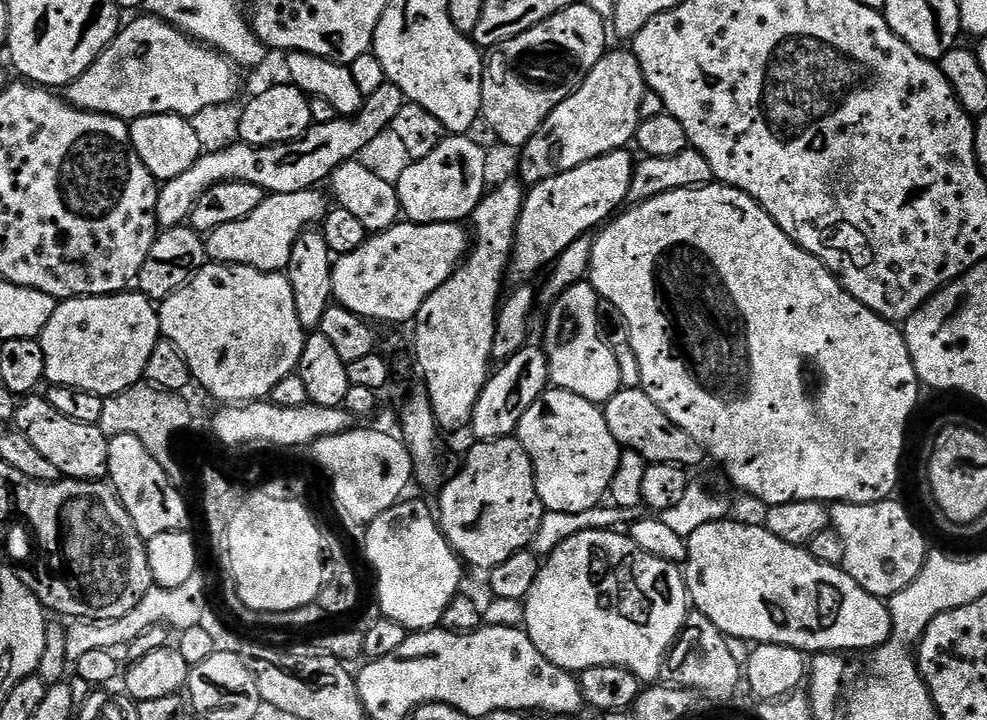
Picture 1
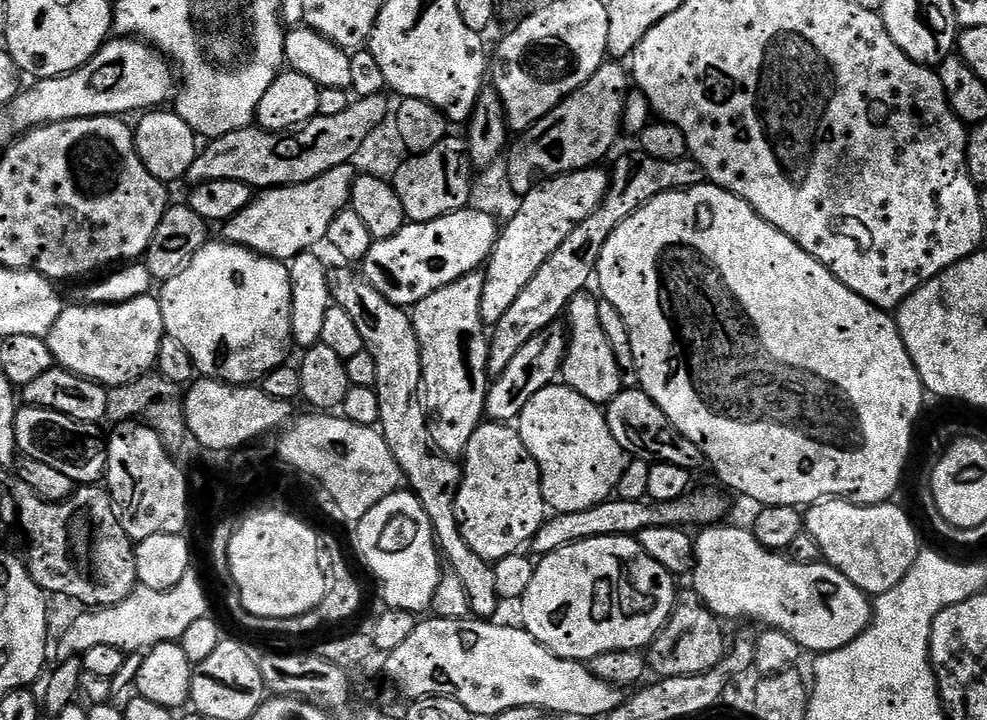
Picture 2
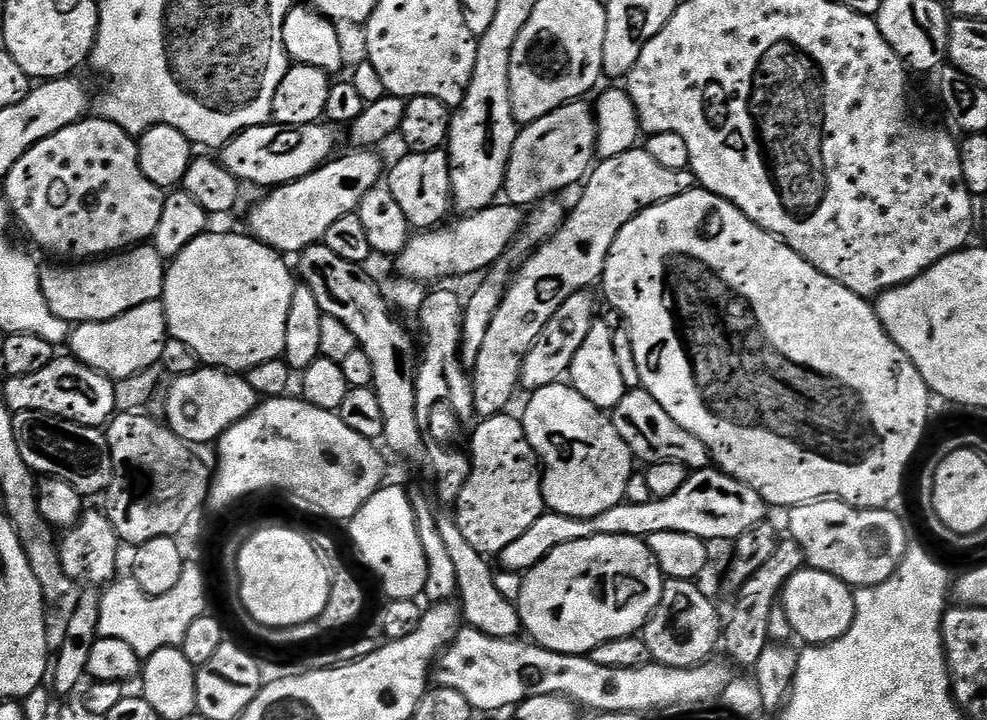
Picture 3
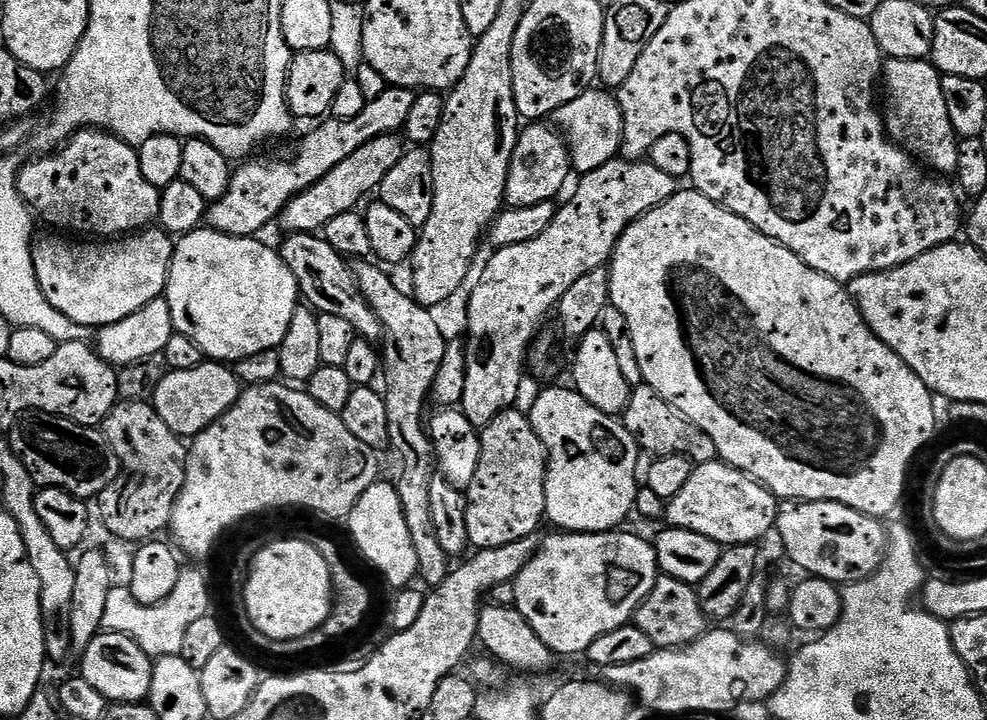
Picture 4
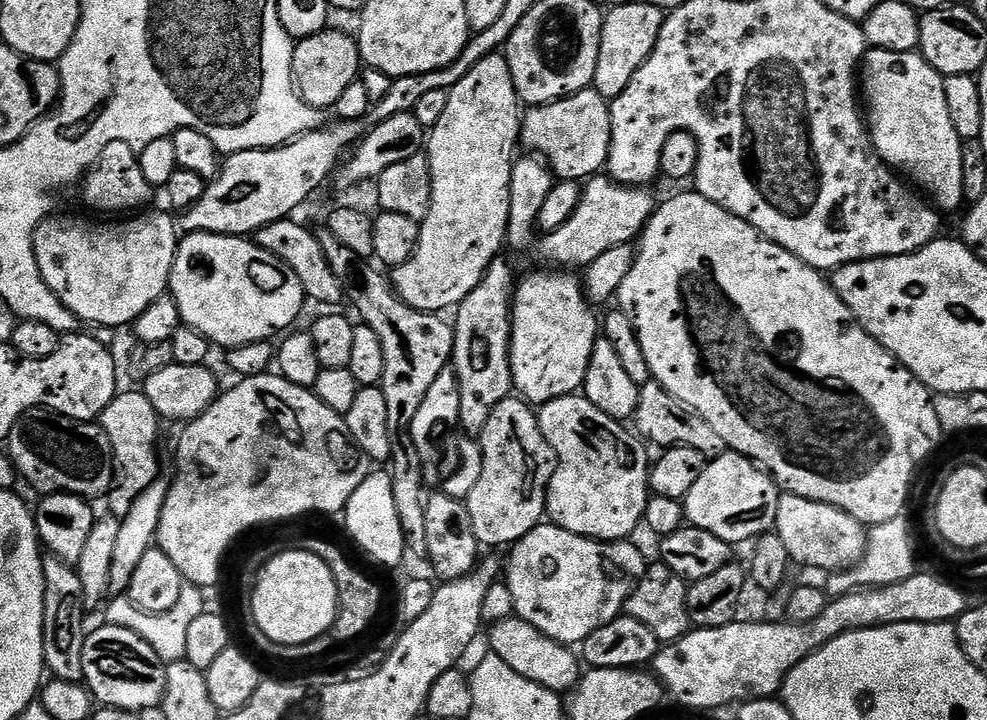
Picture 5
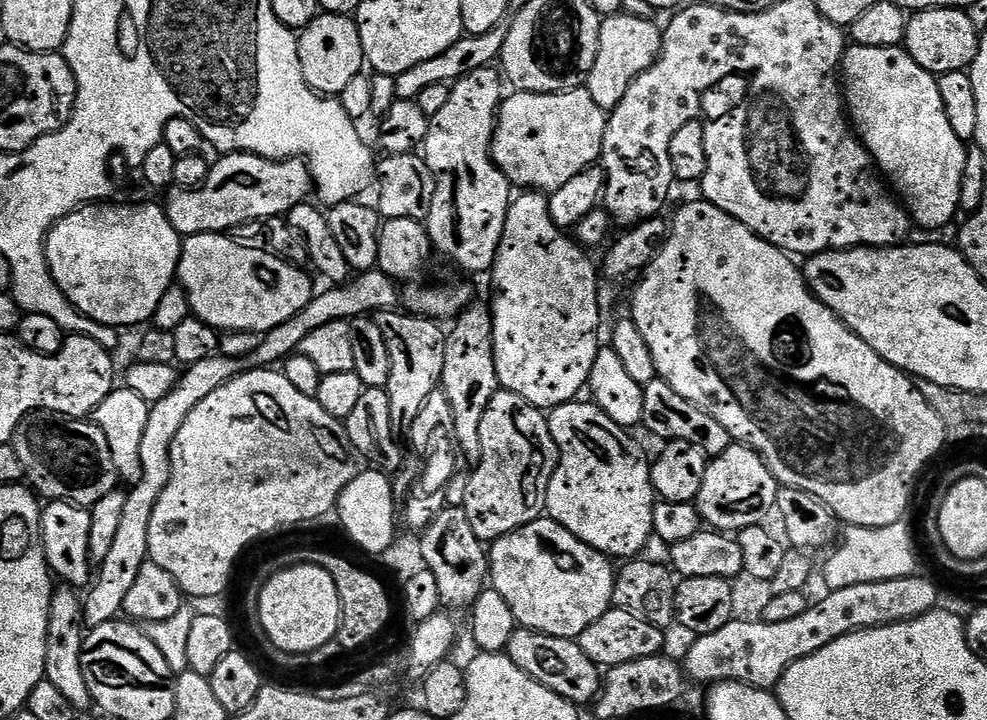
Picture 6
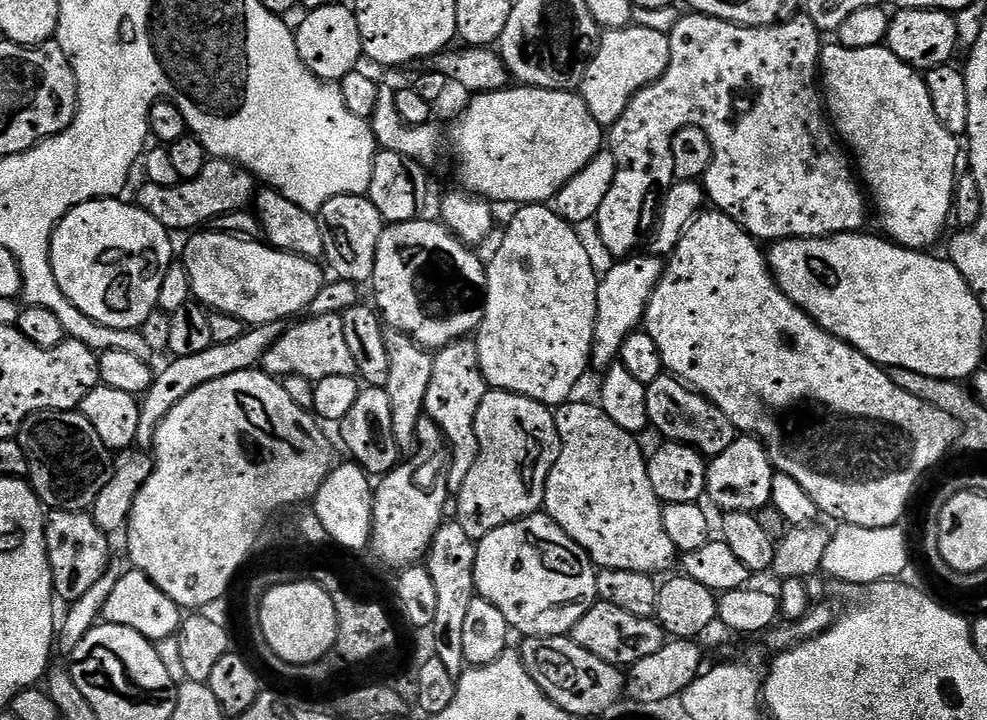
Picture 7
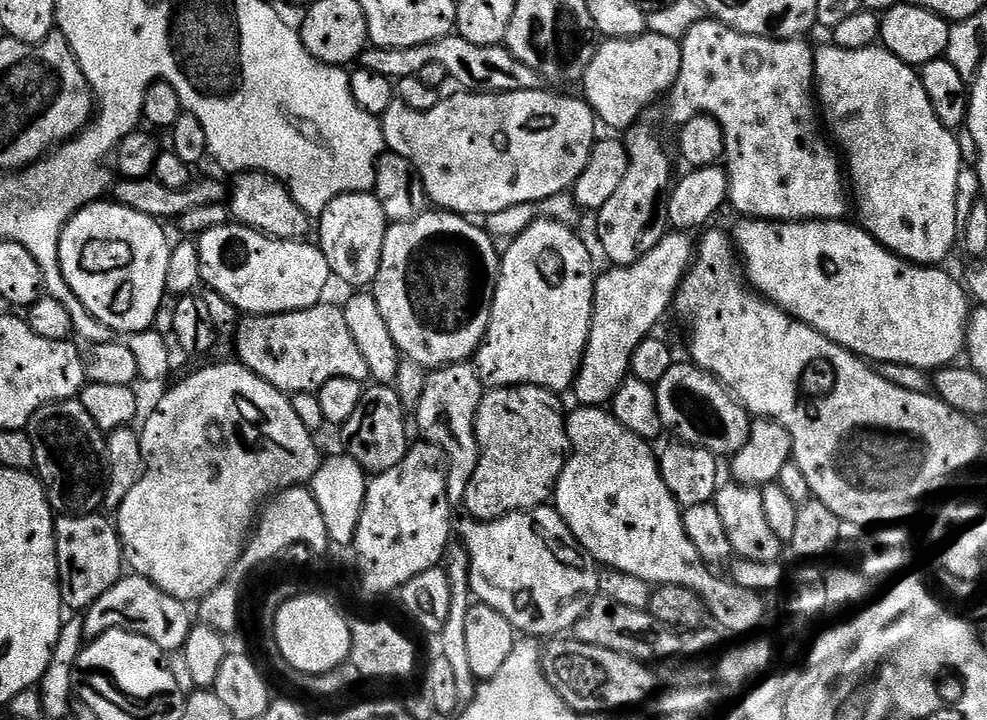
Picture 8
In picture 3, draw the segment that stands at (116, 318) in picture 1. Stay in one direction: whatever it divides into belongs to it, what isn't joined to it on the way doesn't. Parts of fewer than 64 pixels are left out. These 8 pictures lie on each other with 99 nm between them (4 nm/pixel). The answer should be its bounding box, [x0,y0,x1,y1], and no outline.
[70,300,169,381]

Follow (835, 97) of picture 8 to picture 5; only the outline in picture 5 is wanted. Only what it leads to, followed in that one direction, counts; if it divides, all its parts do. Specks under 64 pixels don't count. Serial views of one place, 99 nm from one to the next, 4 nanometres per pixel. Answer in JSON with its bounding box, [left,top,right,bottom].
[858,47,964,214]

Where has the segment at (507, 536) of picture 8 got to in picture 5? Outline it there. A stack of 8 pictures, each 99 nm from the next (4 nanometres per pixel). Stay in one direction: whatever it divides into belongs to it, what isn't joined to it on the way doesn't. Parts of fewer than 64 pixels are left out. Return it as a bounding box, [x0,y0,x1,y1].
[506,522,646,646]

